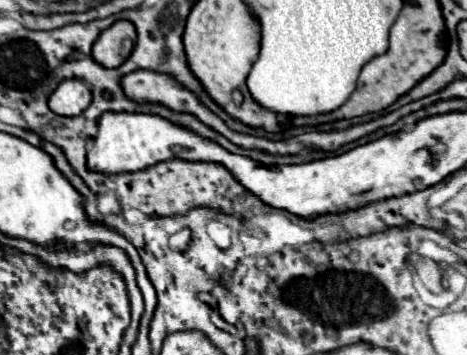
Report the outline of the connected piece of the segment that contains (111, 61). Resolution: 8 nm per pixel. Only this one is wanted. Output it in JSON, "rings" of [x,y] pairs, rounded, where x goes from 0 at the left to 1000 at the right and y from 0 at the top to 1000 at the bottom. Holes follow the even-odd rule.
{"rings":[[[253,56],[210,101],[197,135],[197,158],[210,180],[223,180],[227,192],[248,192],[270,169],[274,146],[287,135],[287,118],[291,118],[287,68],[274,56]],[[261,118],[266,118],[266,158],[261,158]]]}

